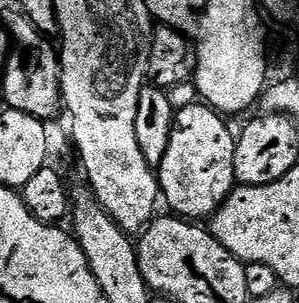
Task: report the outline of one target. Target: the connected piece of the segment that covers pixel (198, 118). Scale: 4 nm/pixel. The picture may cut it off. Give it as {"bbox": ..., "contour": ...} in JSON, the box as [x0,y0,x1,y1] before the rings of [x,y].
{"bbox":[158,104,237,220],"contour":[[[193,104],[175,111],[170,132],[170,145],[166,148],[166,156],[162,156],[162,164],[158,168],[158,181],[163,205],[168,205],[173,215],[185,220],[208,220],[216,213],[228,195],[236,189],[236,173],[234,172],[234,152],[237,135],[224,122],[217,111],[207,104]]]}

